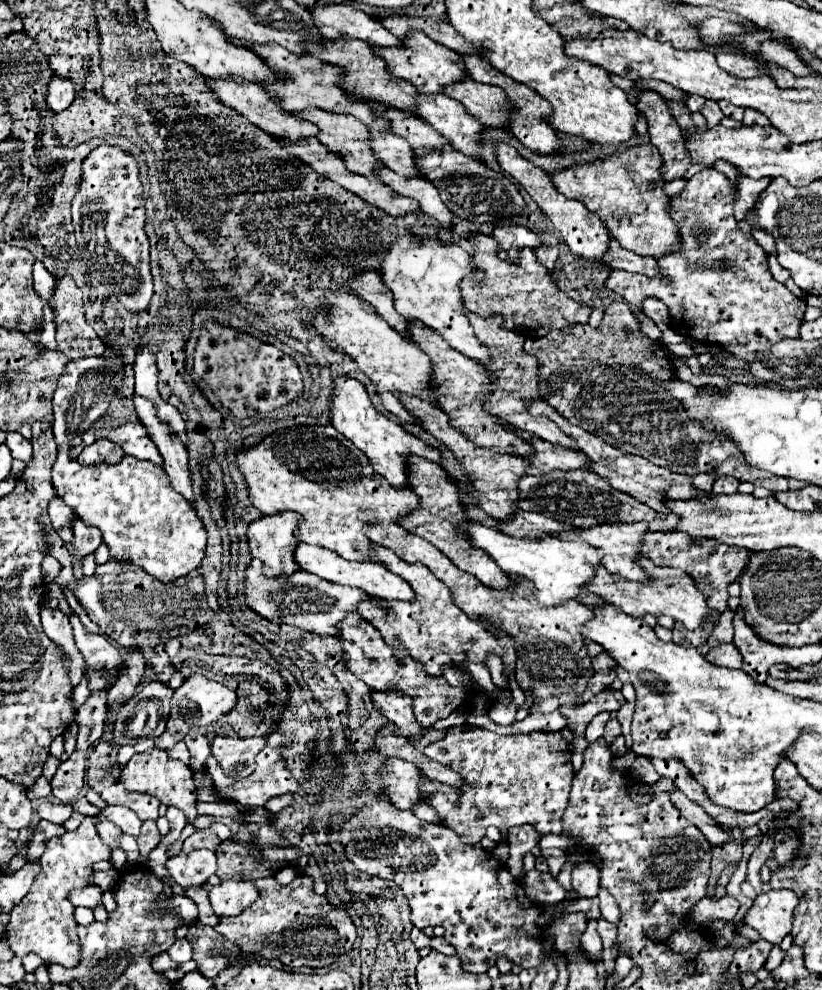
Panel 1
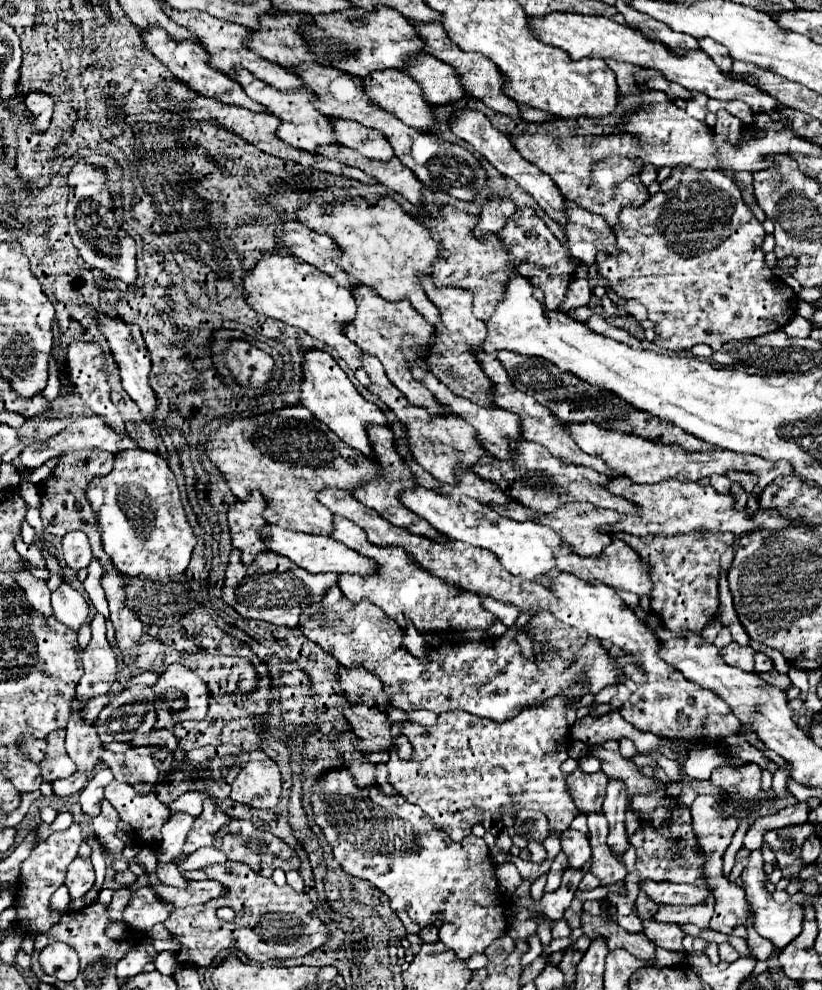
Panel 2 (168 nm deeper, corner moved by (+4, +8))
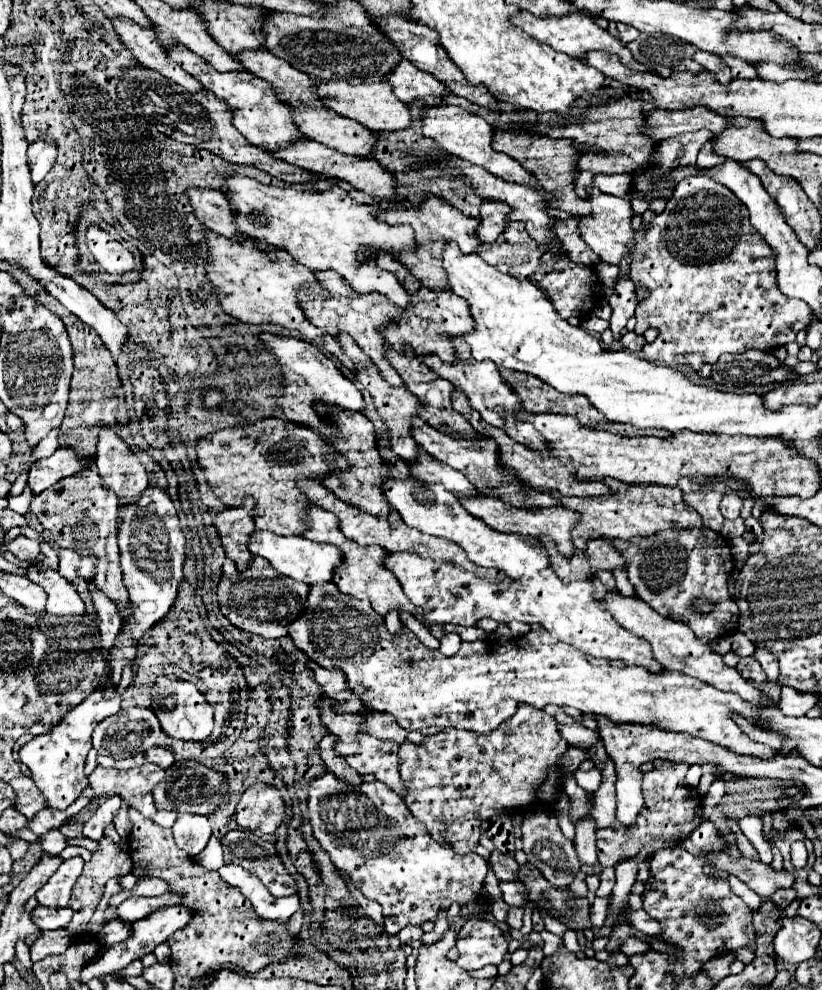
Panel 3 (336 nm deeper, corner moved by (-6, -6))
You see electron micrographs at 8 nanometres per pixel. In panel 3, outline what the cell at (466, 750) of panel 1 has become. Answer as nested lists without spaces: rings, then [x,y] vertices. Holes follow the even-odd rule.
[[[525,703],[517,707],[511,719],[487,735],[443,731],[443,735],[425,737],[421,745],[405,741],[399,749],[401,779],[407,787],[405,805],[417,819],[427,823],[435,839],[447,839],[459,855],[471,853],[479,845],[481,823],[499,809],[545,805],[553,813],[569,815],[571,801],[567,795],[551,801],[561,775],[557,759],[567,747],[567,741],[557,731],[557,721]],[[437,817],[443,817],[445,823],[439,823]]]

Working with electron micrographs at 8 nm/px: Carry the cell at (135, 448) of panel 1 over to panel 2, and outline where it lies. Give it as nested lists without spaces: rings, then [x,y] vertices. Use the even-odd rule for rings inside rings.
[[[91,415],[91,417],[81,417],[77,421],[73,421],[69,427],[65,427],[59,435],[47,439],[45,443],[39,443],[39,445],[31,445],[31,447],[25,447],[25,451],[21,453],[21,463],[25,467],[37,467],[43,465],[41,461],[49,461],[53,457],[61,457],[65,453],[71,453],[71,451],[77,451],[77,449],[107,449],[109,453],[119,453],[119,451],[125,451],[125,449],[137,449],[137,441],[129,435],[119,435],[117,431],[113,431],[107,423],[101,421],[99,415]],[[29,449],[37,449],[37,451],[29,451]],[[41,451],[43,451],[43,459],[41,459]]]

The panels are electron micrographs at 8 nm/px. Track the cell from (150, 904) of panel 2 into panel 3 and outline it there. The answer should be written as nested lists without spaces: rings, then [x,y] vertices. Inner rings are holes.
[[[113,919],[113,921],[107,921],[103,925],[103,929],[97,933],[97,939],[99,943],[103,943],[105,947],[113,945],[113,943],[119,943],[119,941],[125,941],[127,937],[131,935],[131,927],[129,925],[123,925],[121,921]]]

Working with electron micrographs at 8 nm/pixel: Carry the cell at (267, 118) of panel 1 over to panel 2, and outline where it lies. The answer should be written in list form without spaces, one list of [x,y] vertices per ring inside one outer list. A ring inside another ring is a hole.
[[[153,27],[153,29],[149,29],[149,31],[139,29],[139,33],[141,33],[141,37],[143,37],[147,49],[149,49],[159,61],[163,61],[163,63],[173,71],[173,75],[175,75],[177,79],[181,79],[183,83],[187,83],[191,89],[195,89],[195,91],[201,93],[203,97],[211,97],[211,99],[221,101],[221,103],[225,103],[225,105],[245,107],[245,109],[251,109],[251,111],[257,111],[257,113],[259,113],[259,111],[269,113],[261,103],[251,101],[251,99],[247,97],[247,93],[241,89],[241,85],[237,85],[237,81],[229,79],[229,75],[225,75],[225,73],[221,73],[219,69],[211,67],[211,63],[207,61],[207,59],[209,59],[209,53],[207,53],[199,43],[191,43],[191,41],[181,41],[181,43],[177,43],[177,41],[173,41],[173,39],[167,35],[165,29],[159,29],[159,27]]]

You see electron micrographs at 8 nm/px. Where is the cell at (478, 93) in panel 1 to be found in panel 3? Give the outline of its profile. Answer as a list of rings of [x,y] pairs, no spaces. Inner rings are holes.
[[[401,59],[387,75],[385,81],[393,87],[399,101],[409,103],[413,99],[423,99],[425,95],[445,95],[447,87],[439,83],[431,73],[423,73],[413,67],[407,59]]]

